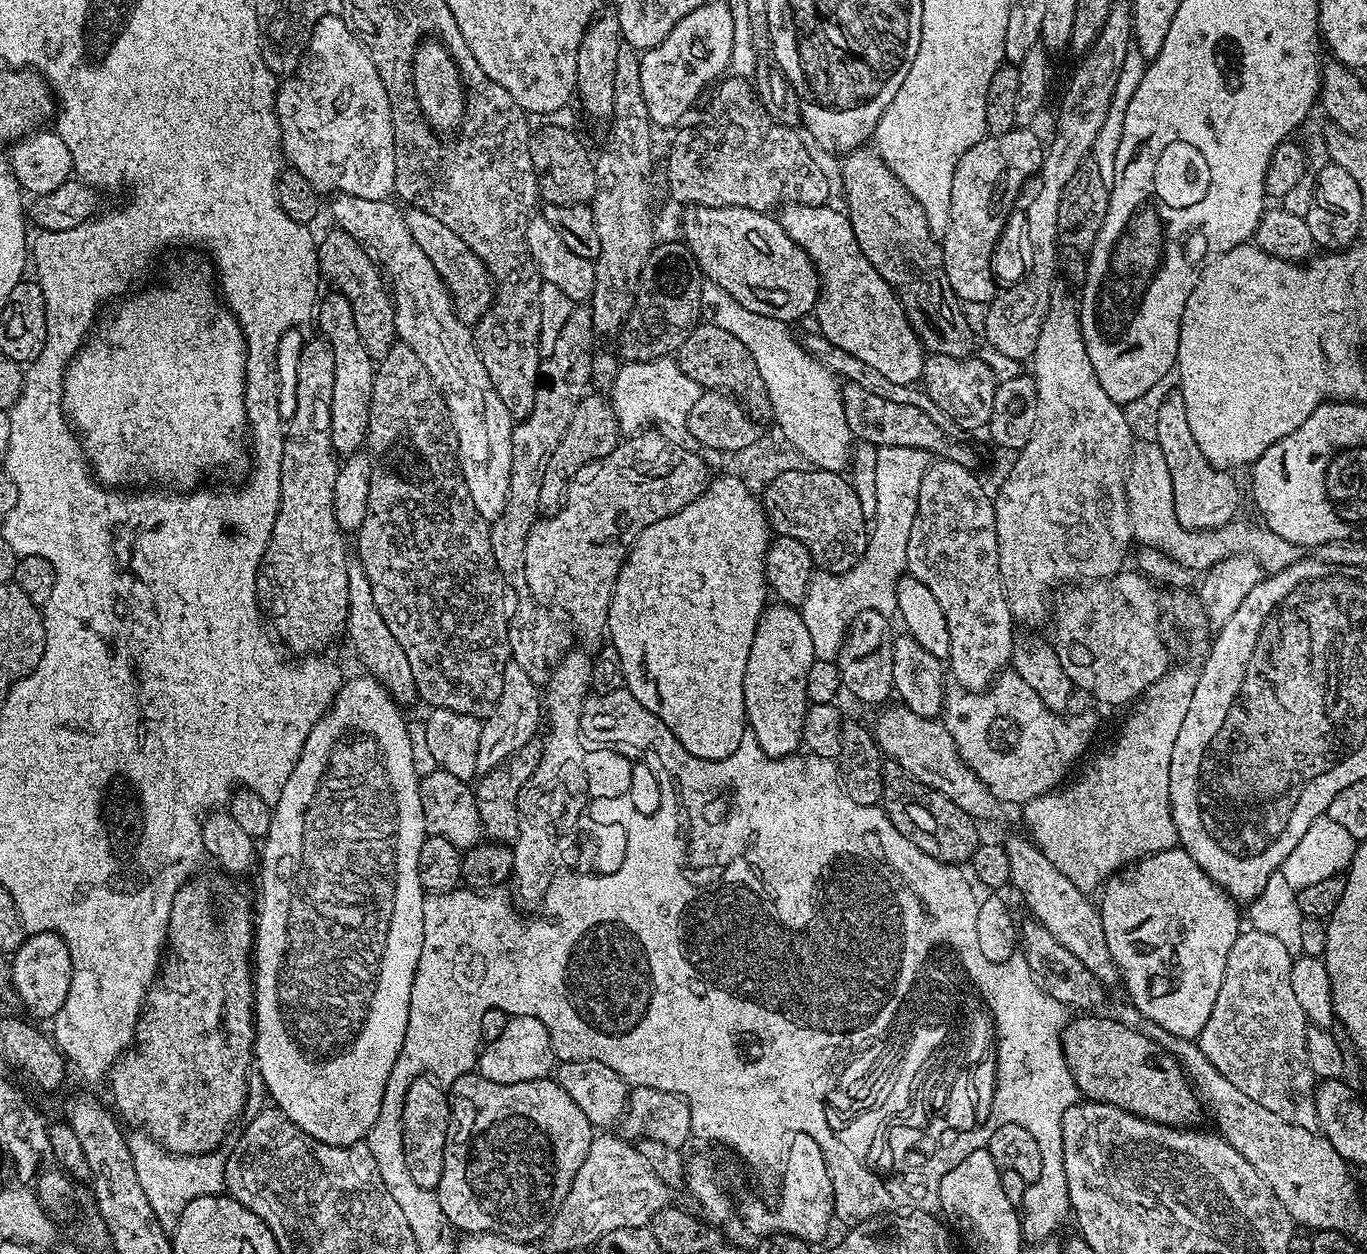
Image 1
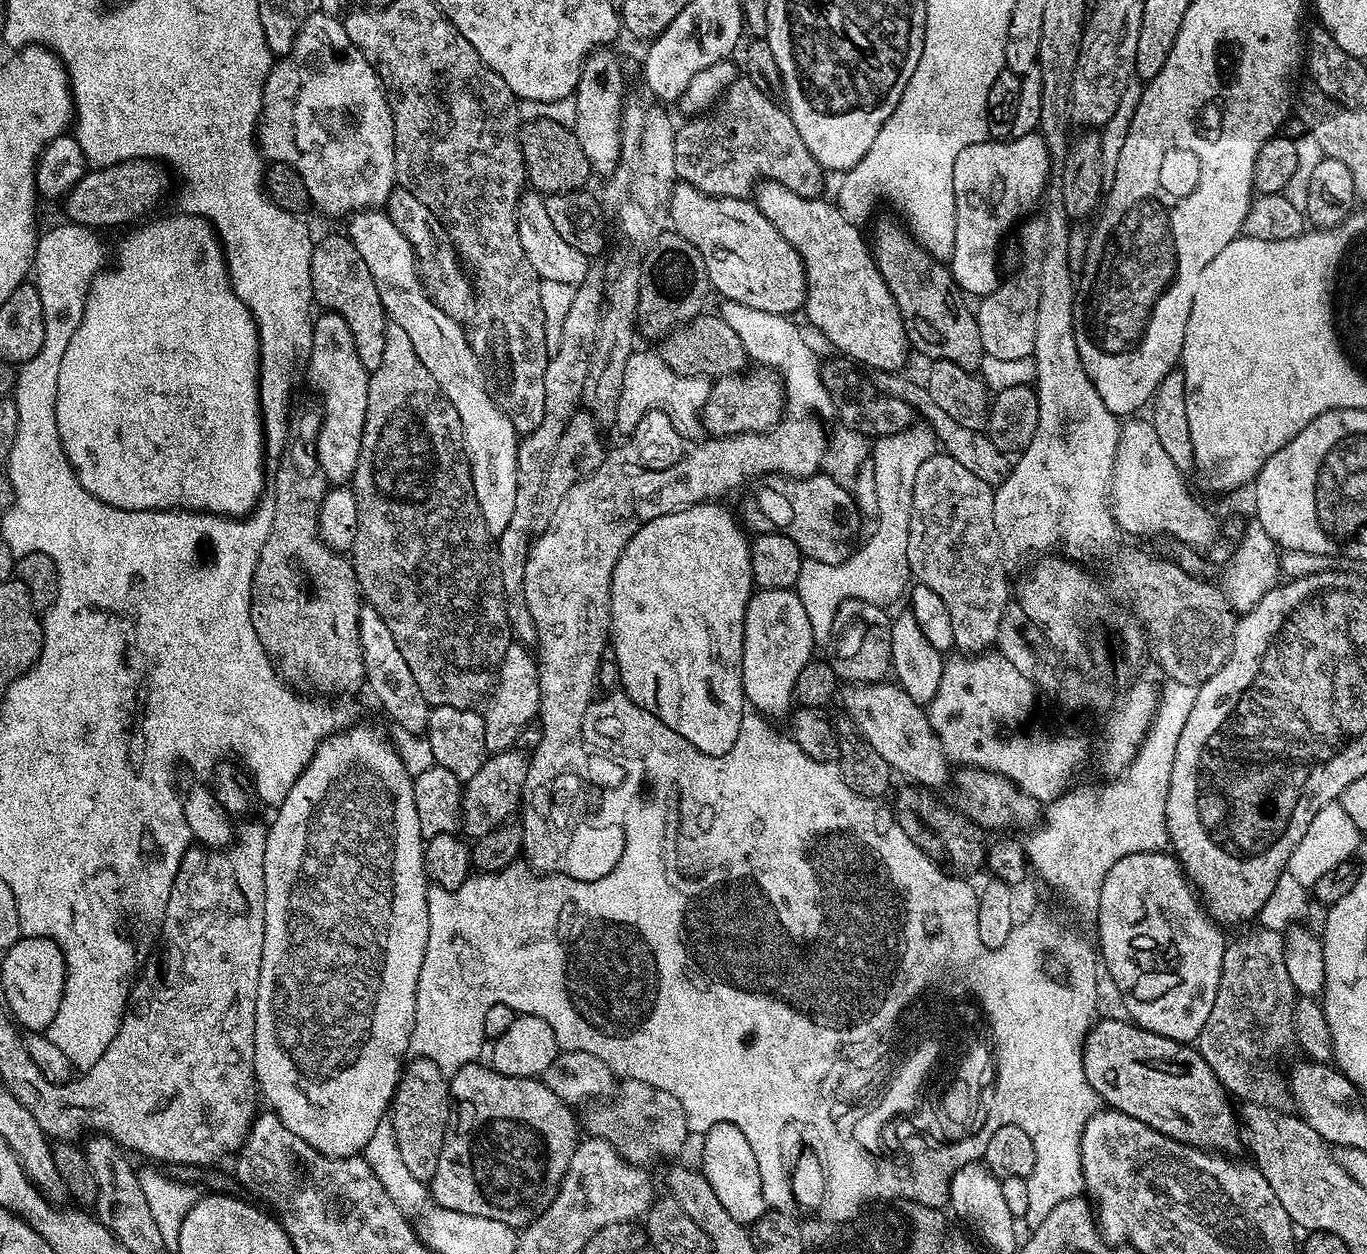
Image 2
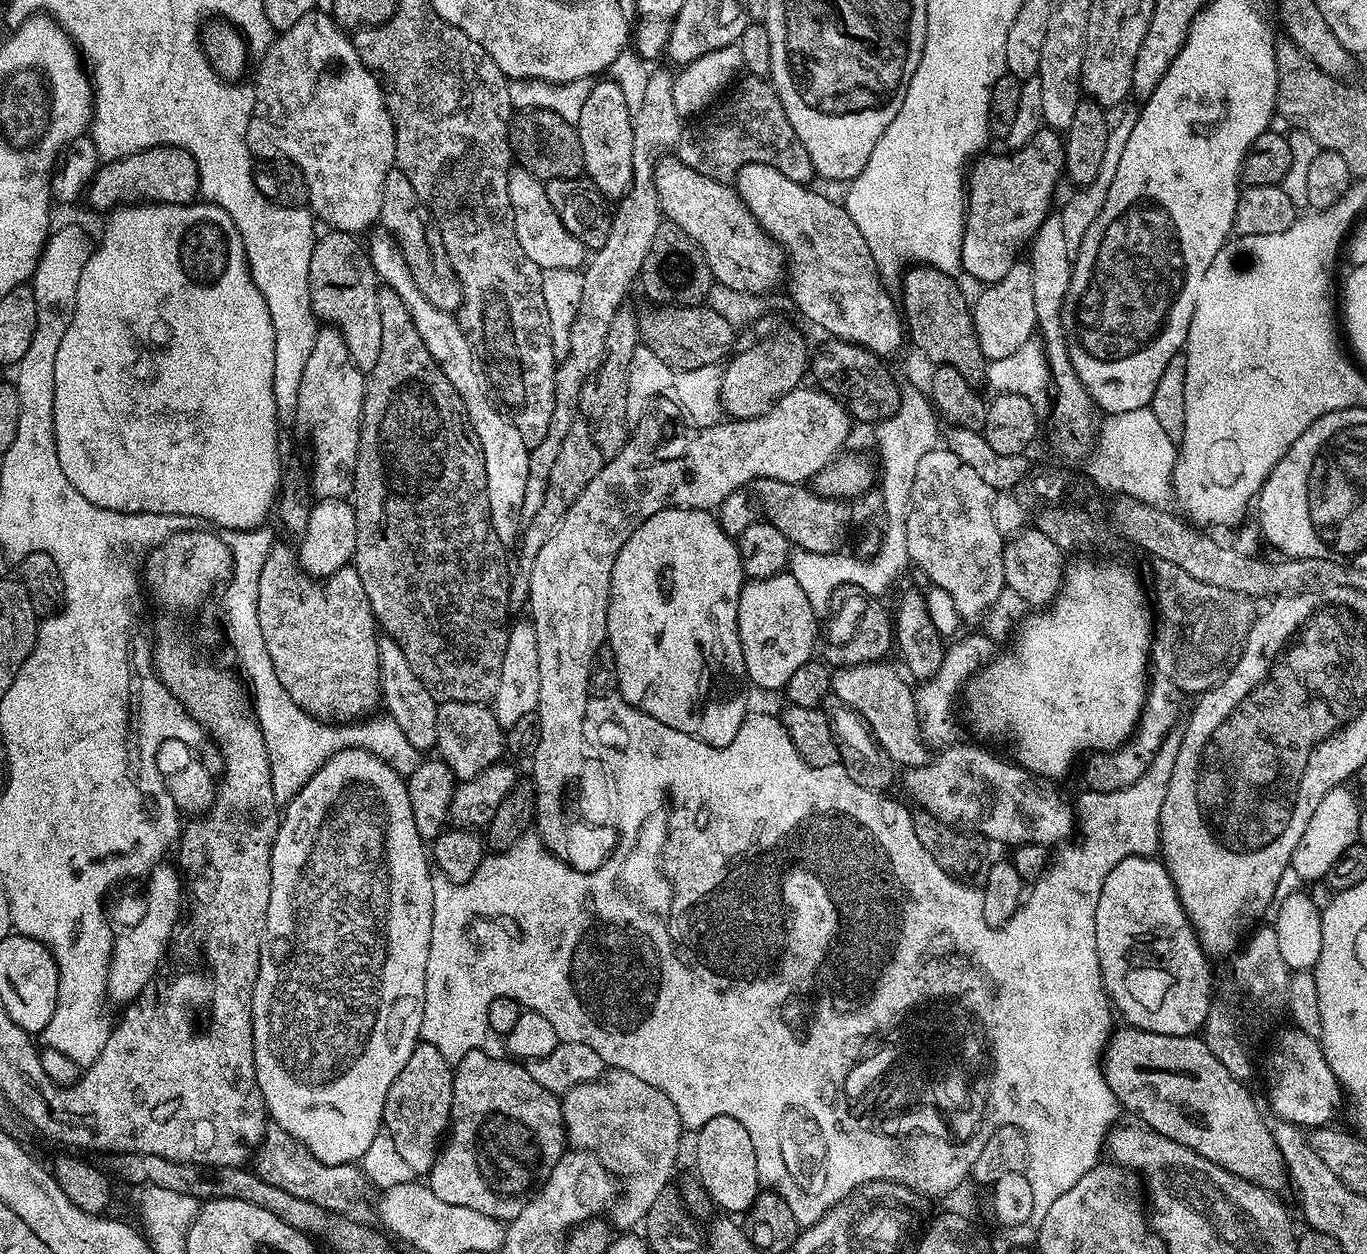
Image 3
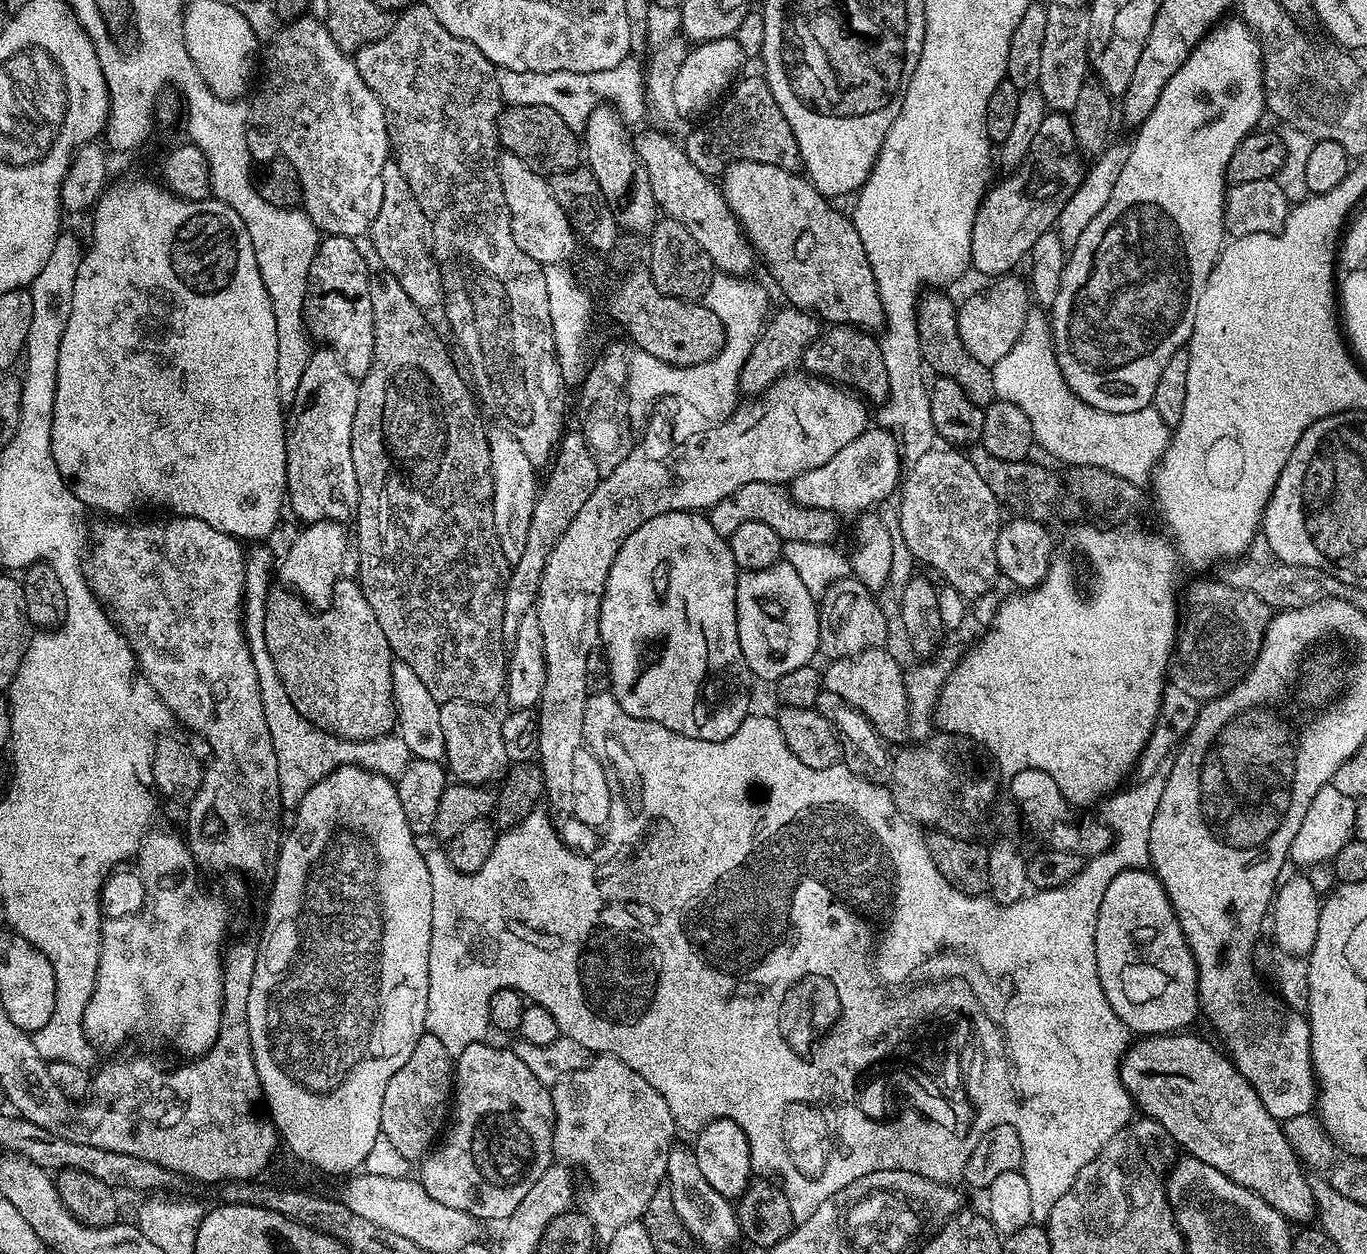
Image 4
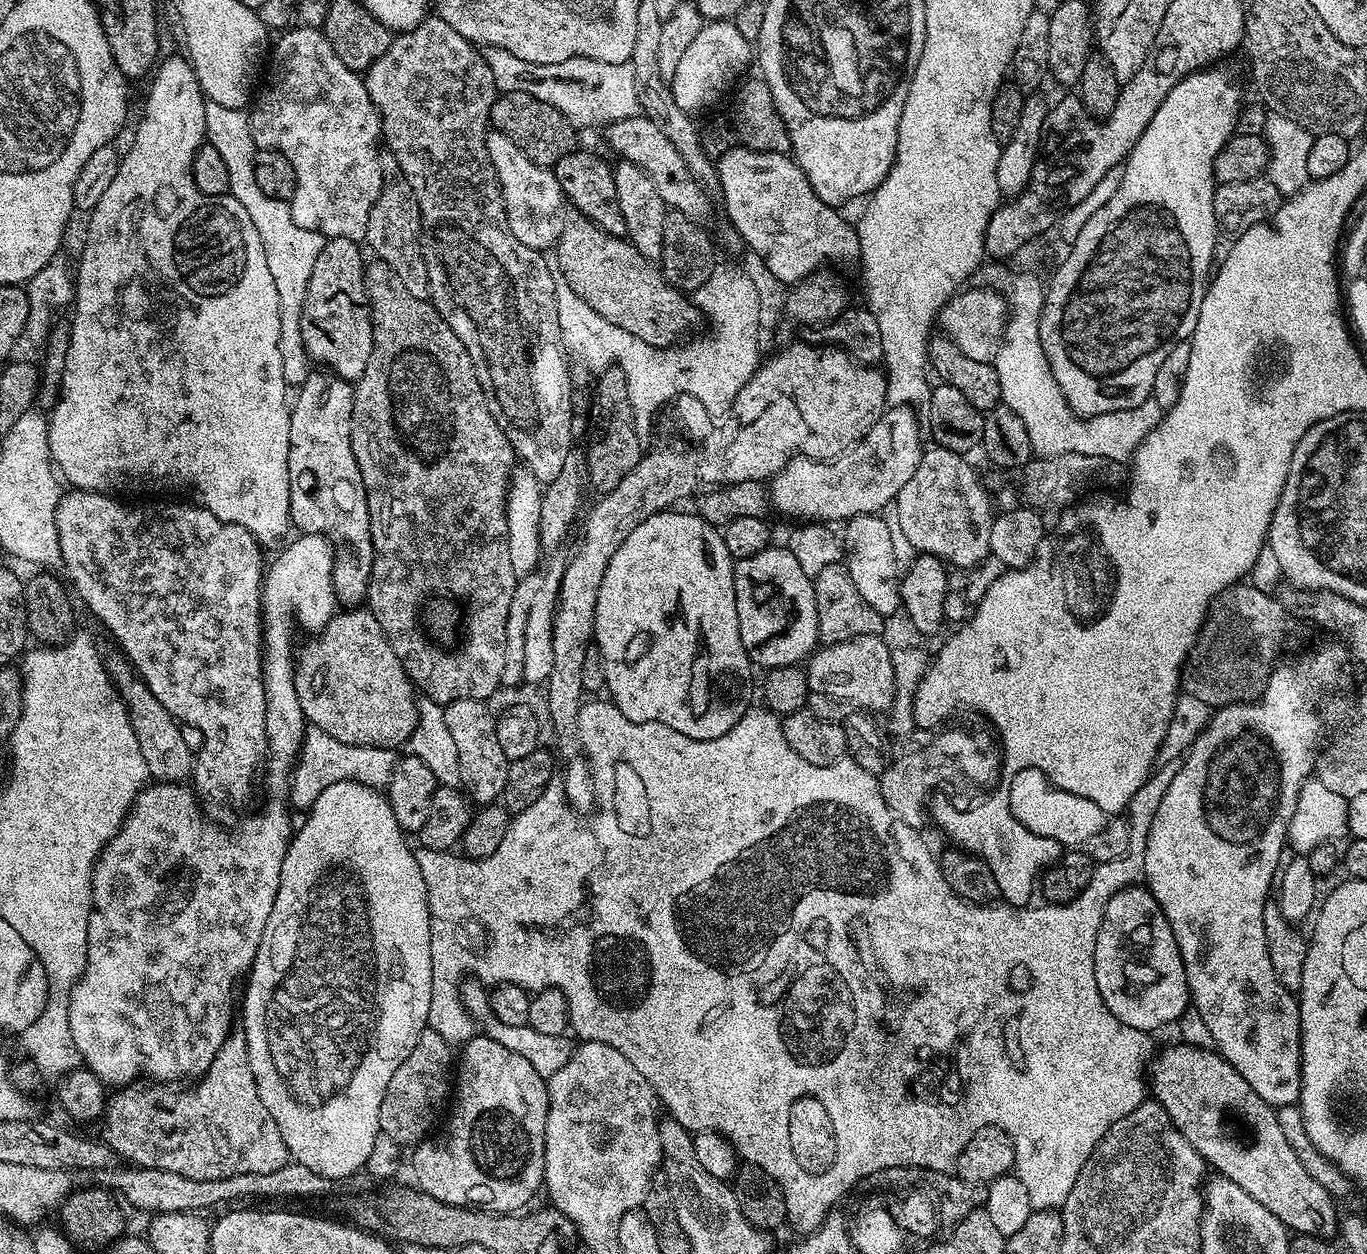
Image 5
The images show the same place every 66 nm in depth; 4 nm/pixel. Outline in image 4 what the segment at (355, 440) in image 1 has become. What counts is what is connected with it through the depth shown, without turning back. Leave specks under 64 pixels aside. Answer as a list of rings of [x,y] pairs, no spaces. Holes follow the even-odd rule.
[[[317,347],[312,353],[286,420],[286,500],[300,522],[348,522],[358,506],[358,478],[350,454],[354,410],[358,410],[359,383],[342,366],[333,348]]]

